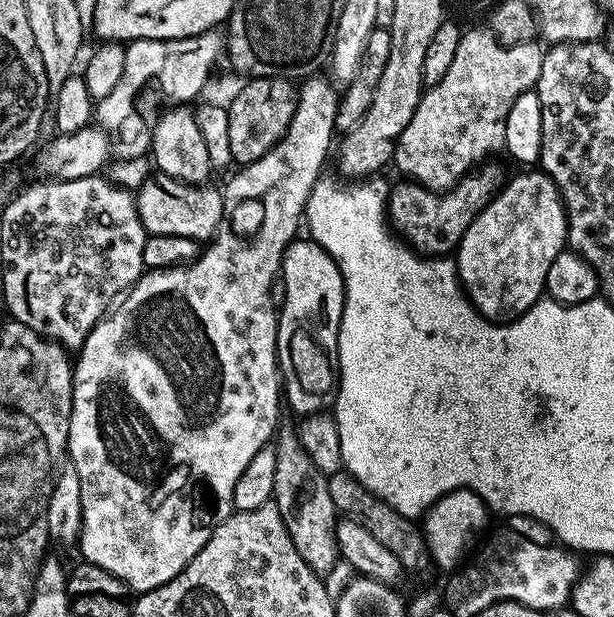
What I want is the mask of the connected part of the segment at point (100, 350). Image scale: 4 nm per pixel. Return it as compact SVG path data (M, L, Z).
M325 75L304 78L297 90L297 106L286 133L261 159L250 165L240 166L237 174L223 185L225 210L221 216L221 225L211 240L202 248L201 253L189 264L173 265L169 268L150 268L142 273L133 288L120 298L119 304L108 315L101 318L87 335L81 345L73 365L71 392L73 410L69 424L69 444L67 457L71 468L79 475L81 494L83 495L83 519L79 550L90 565L103 567L111 571L119 580L138 594L158 589L163 583L175 579L195 559L195 555L211 539L213 532L235 512L233 496L235 483L239 475L247 468L247 463L274 440L278 432L277 412L283 409L283 386L277 368L277 318L278 306L273 306L273 281L278 280L281 260L285 248L298 236L297 228L302 228L305 216L305 204L309 201L315 183L323 176L321 168L325 160L330 160L335 145L335 115L339 100L334 82Z

